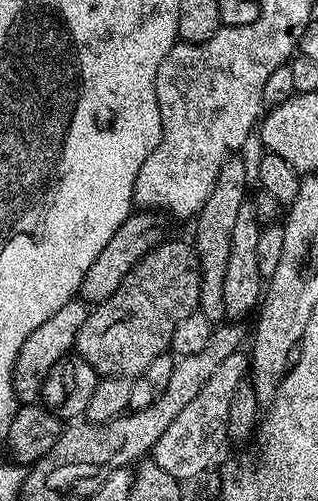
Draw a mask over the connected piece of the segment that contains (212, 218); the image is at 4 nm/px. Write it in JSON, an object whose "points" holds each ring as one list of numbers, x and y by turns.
{"points":[[230,157,223,165,220,166,218,173,218,181,214,181,214,189,210,189,210,197,206,197,206,205,202,205,200,214,195,216,196,223,196,241,194,240,194,248,197,259,200,262,201,277,201,293,199,311,214,325,219,324,225,318,224,310,226,309,226,301,224,299,224,289,226,281,226,264,230,261,230,236,234,234,234,224,238,217,238,209,242,209,246,205,244,199,248,195,248,175,250,179,250,171,244,168,244,163,240,157]]}

